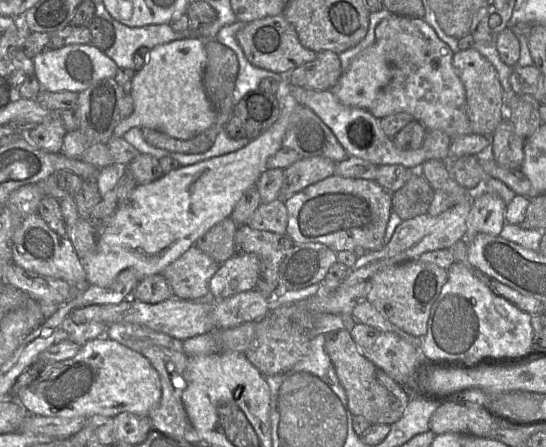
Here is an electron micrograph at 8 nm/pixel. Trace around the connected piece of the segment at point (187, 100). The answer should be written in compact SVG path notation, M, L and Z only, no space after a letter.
M189 37L157 45L149 50L145 65L136 71L132 82L130 94L134 111L115 127L115 137L122 137L129 129L138 127L186 140L212 126L216 120L216 110L203 85L207 60L204 42L198 37Z

